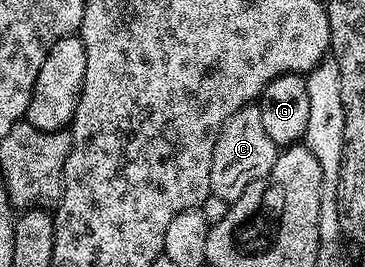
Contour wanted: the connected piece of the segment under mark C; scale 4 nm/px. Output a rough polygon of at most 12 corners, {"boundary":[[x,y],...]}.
{"boundary":[[259,105],[220,130],[211,197],[236,202],[274,168]]}

